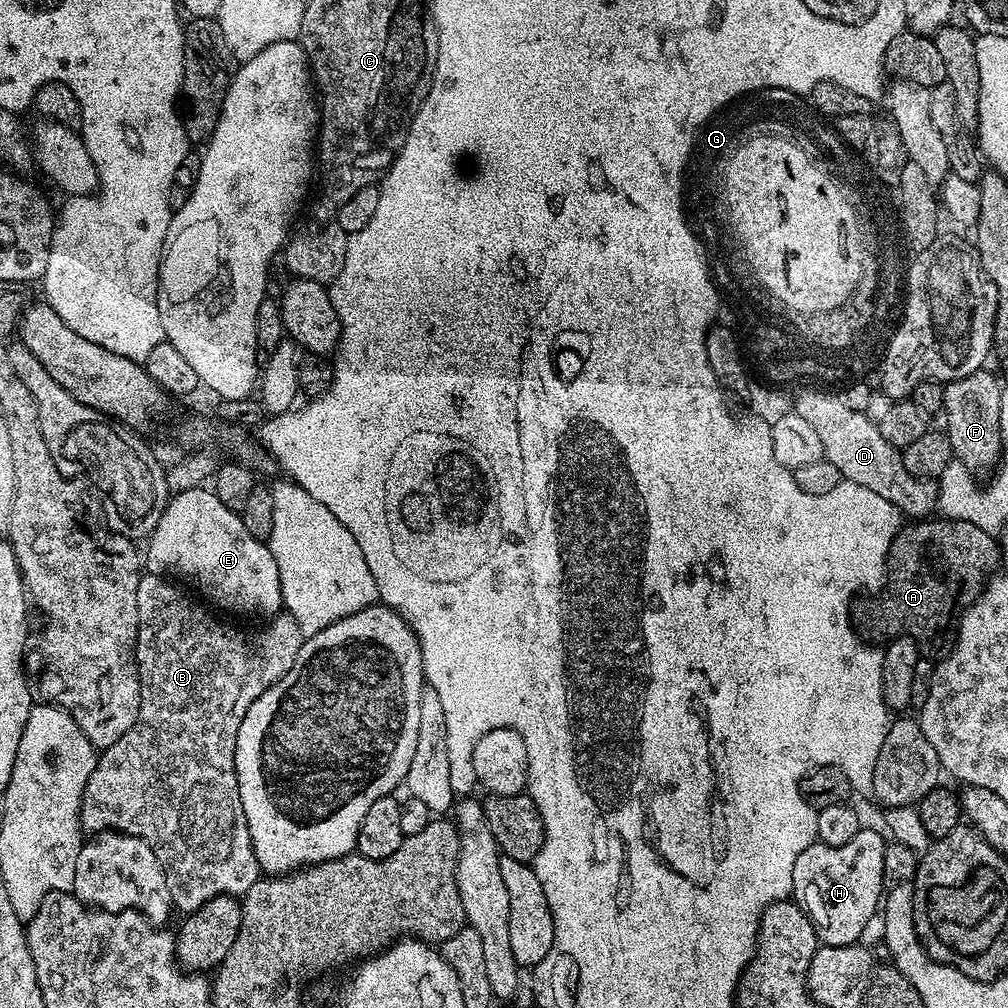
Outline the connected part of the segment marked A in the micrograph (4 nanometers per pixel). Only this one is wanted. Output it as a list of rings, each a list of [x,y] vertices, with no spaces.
[[[924,518],[901,527],[888,551],[886,587],[879,593],[880,605],[876,608],[876,624],[889,637],[909,636],[911,640],[925,642],[932,640],[957,623],[961,611],[973,604],[984,591],[990,574],[997,571],[1001,563],[998,540],[993,533],[974,526],[974,522],[962,522],[939,518]]]

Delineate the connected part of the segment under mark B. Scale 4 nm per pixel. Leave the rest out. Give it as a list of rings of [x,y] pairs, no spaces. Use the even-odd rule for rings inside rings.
[[[155,574],[141,575],[138,582],[138,618],[140,629],[136,635],[136,669],[140,675],[140,709],[138,718],[114,746],[103,749],[99,753],[94,774],[90,774],[90,782],[86,782],[86,790],[80,803],[80,831],[84,834],[101,832],[125,832],[131,836],[142,838],[154,850],[162,870],[166,874],[166,886],[170,886],[170,898],[181,913],[187,914],[198,910],[210,898],[219,896],[235,896],[243,898],[246,890],[261,879],[260,863],[254,854],[254,846],[250,838],[250,826],[246,826],[246,814],[242,810],[242,798],[238,794],[238,778],[234,766],[234,750],[238,742],[238,726],[242,726],[242,718],[246,718],[246,710],[254,702],[254,698],[262,695],[274,682],[278,682],[294,666],[294,658],[298,658],[298,650],[302,637],[298,630],[298,622],[287,614],[276,614],[267,621],[265,628],[260,628],[251,636],[240,628],[231,628],[220,620],[215,620],[200,604],[195,604],[171,579]]]

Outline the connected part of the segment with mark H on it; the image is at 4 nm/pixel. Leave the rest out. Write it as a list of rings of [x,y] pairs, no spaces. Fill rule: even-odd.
[[[864,826],[858,834],[854,834],[854,838],[850,838],[850,842],[842,846],[812,842],[806,850],[802,850],[802,854],[798,854],[794,862],[792,896],[810,918],[821,945],[857,943],[860,935],[867,930],[872,915],[875,912],[877,915],[886,888],[884,859],[888,849],[885,833],[880,832]]]

